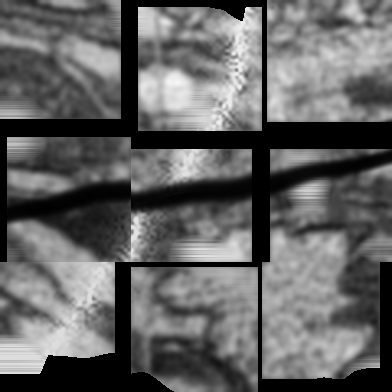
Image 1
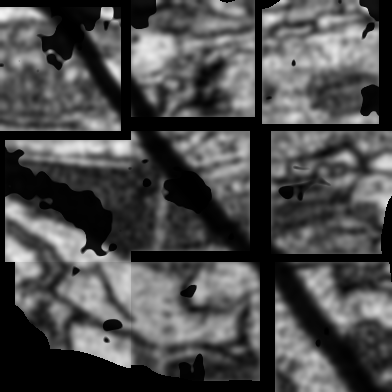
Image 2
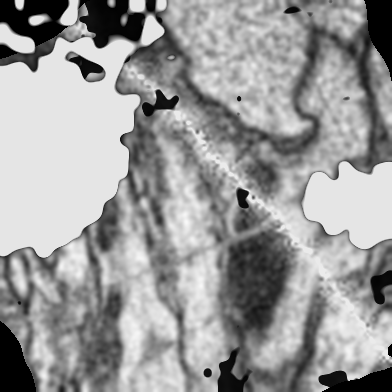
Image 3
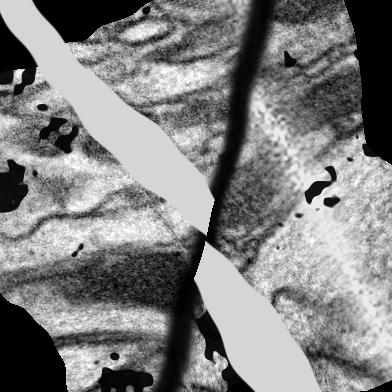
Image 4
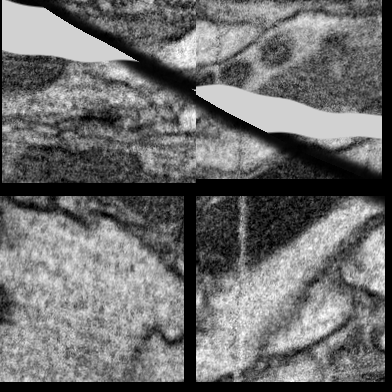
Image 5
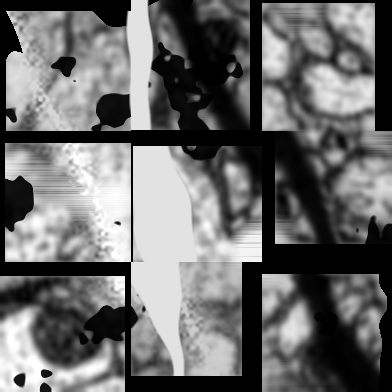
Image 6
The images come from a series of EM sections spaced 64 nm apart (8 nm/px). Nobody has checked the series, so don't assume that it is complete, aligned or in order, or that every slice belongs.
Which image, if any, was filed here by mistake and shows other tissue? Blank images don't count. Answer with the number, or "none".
6

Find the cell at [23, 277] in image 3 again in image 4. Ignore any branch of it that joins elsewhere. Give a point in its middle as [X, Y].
[147, 29]

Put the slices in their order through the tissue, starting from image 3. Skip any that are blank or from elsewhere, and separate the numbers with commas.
3, 4, 5, 2, 1

